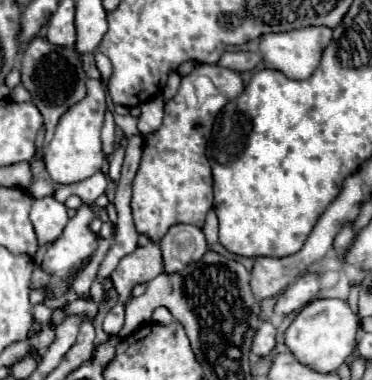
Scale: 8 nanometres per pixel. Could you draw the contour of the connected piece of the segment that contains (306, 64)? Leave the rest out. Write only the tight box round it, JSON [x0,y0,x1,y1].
[260,27,332,79]

